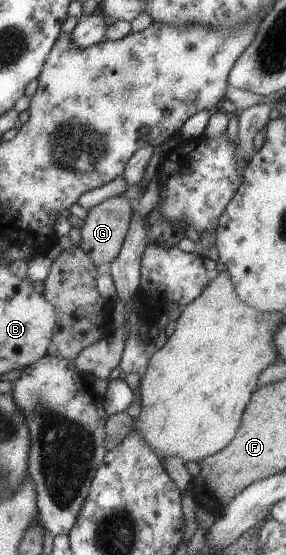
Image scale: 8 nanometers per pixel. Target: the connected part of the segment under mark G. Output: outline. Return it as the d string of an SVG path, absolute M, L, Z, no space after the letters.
M118 195L104 199L88 210L88 214L82 220L82 227L79 228L80 243L78 243L78 247L93 259L94 265L106 269L107 265L121 251L125 233L128 231L132 219L132 207L133 203L130 200Z

